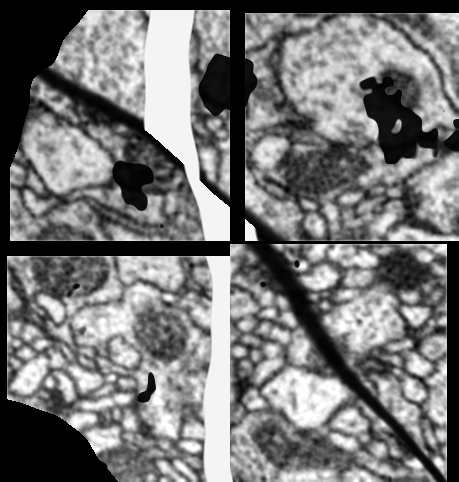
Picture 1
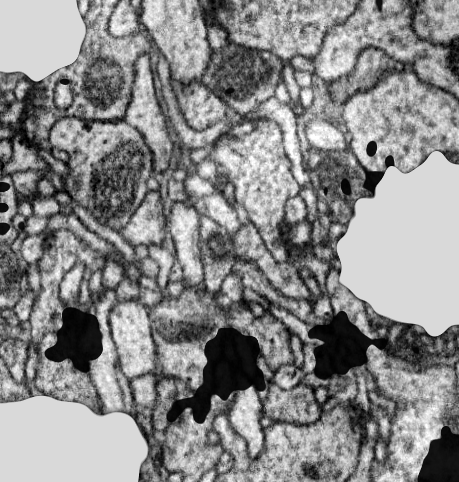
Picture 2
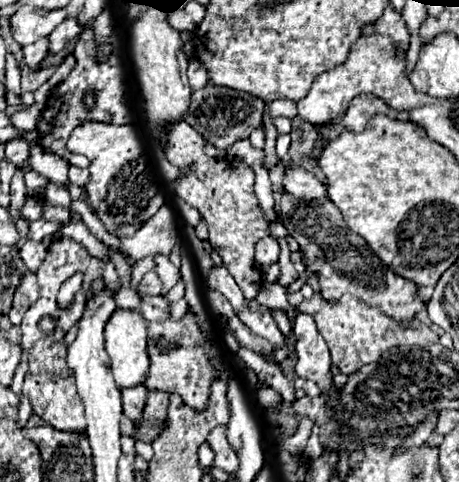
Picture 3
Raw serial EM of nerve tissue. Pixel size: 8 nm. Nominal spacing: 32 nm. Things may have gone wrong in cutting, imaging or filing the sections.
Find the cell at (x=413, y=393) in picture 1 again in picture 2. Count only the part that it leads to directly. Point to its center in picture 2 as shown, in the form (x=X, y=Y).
(x=245, y=413)

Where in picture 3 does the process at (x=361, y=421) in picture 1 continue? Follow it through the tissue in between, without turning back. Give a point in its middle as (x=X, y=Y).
(x=135, y=400)

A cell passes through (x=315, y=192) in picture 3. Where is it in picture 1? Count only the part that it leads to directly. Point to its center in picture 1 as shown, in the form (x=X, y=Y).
(x=270, y=151)

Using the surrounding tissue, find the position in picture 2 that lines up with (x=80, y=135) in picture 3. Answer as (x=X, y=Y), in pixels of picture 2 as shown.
(x=58, y=130)

